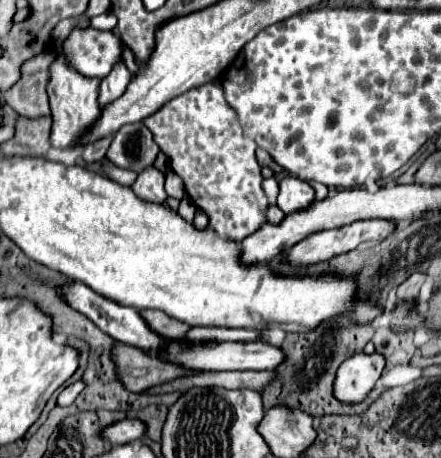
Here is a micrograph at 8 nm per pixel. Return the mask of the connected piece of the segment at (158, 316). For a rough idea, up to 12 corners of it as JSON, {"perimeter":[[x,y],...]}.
{"perimeter":[[141,311],[151,331],[185,337],[185,325],[161,311]]}

